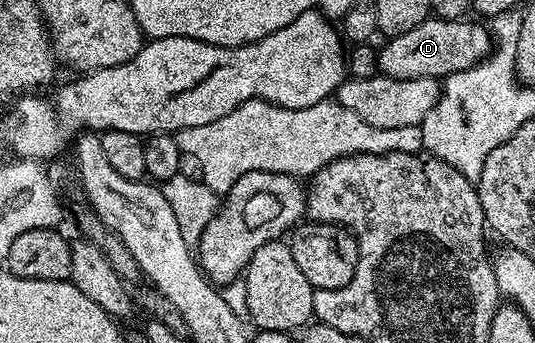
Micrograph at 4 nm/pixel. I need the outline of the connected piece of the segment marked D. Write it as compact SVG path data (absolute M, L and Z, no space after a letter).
M428 18L404 34L389 37L386 45L377 49L379 73L391 76L393 80L411 80L421 76L445 78L476 66L492 51L492 32L487 25L485 28L482 24L469 24L468 21L466 18Z

